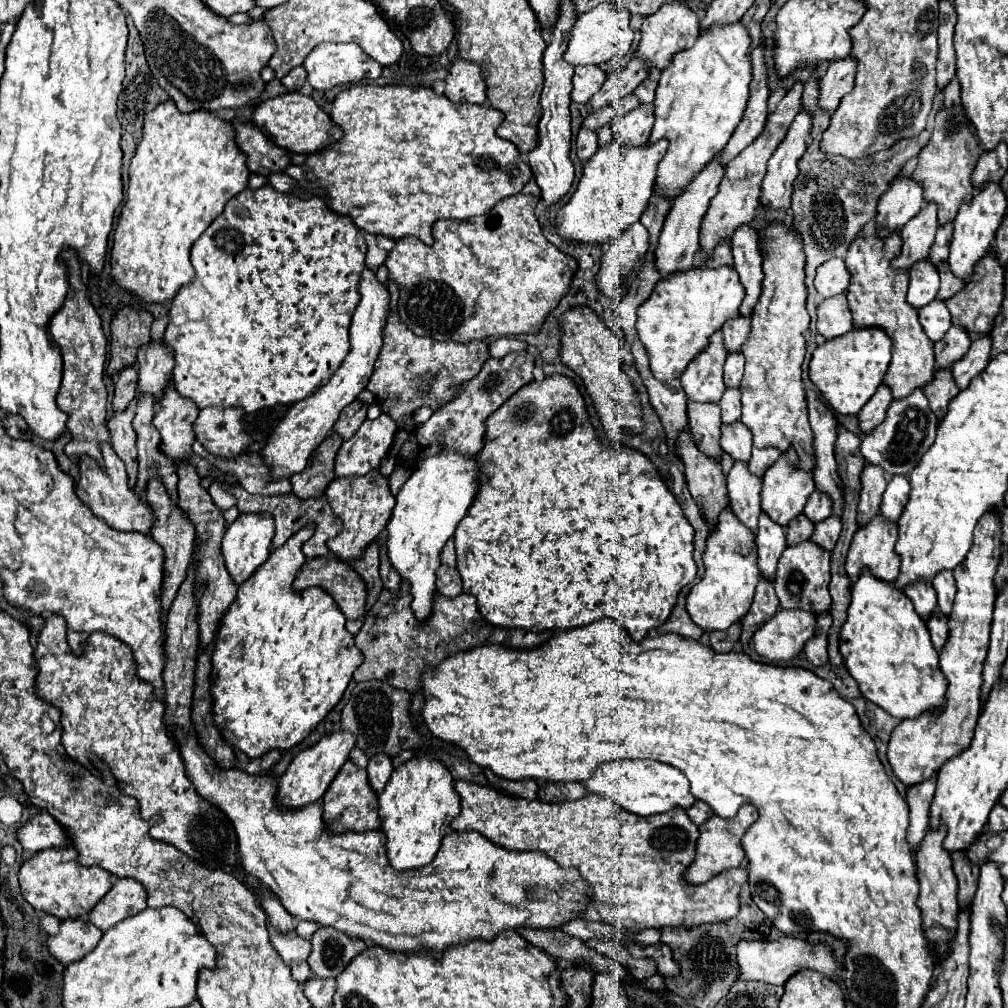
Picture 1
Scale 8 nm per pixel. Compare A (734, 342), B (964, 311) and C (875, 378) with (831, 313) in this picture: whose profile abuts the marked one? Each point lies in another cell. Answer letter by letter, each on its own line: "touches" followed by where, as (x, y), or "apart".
A: apart
B: apart
C: touches (841, 335)

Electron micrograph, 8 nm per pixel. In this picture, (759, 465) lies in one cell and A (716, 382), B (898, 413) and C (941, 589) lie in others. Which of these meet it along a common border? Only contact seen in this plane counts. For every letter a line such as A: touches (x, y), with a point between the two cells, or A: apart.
A: apart
B: apart
C: apart

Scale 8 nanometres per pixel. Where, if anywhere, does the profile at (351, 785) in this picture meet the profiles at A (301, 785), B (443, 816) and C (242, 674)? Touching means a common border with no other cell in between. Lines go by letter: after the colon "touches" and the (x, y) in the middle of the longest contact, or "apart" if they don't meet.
A: touches (333, 778)
B: touches (378, 796)
C: apart

